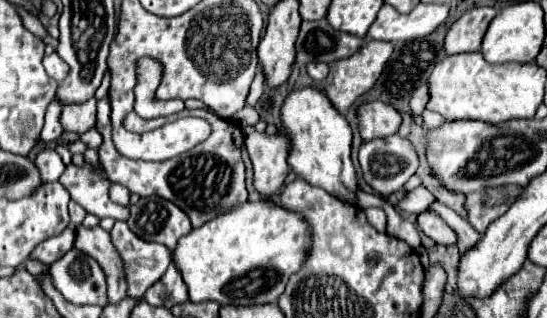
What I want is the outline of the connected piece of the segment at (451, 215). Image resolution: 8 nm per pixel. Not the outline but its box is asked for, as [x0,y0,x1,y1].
[431,200,481,256]

